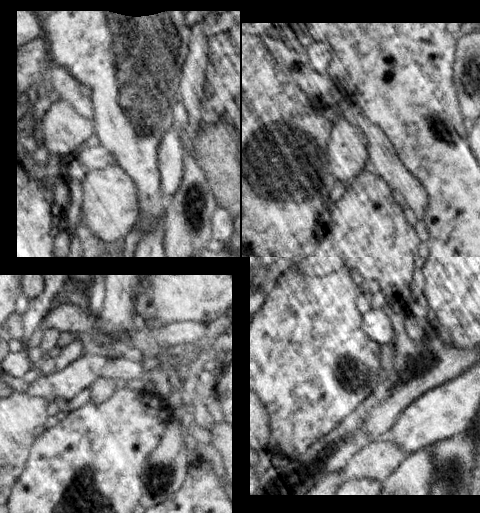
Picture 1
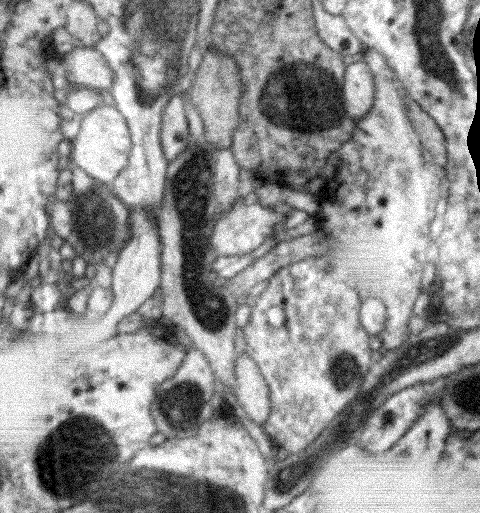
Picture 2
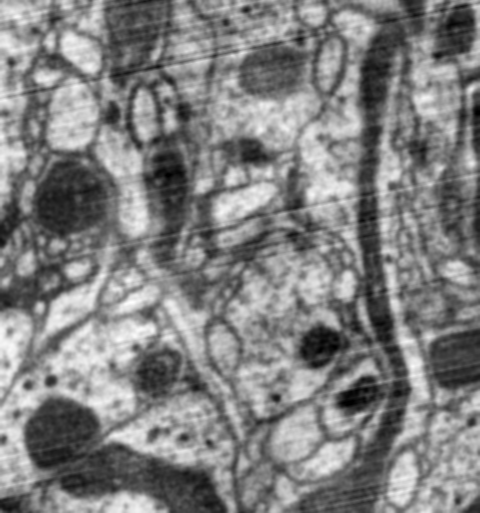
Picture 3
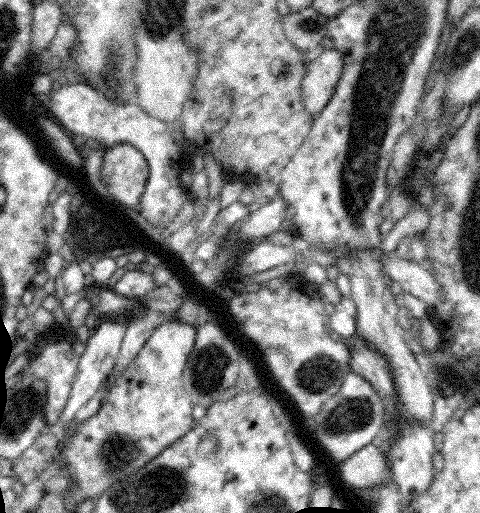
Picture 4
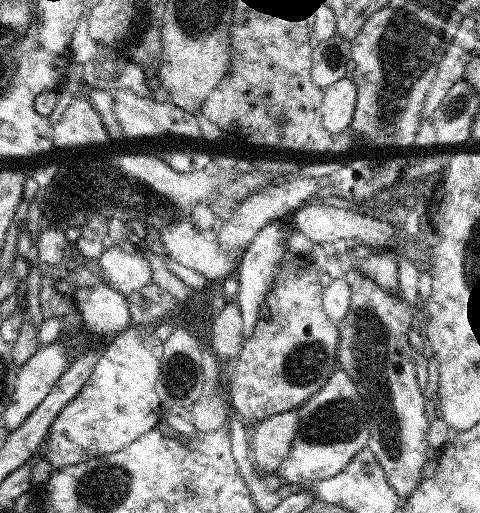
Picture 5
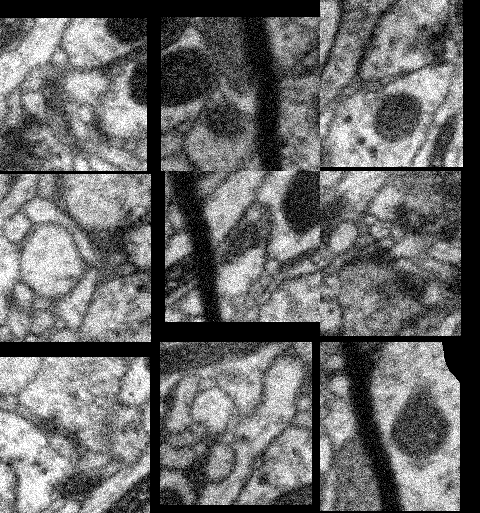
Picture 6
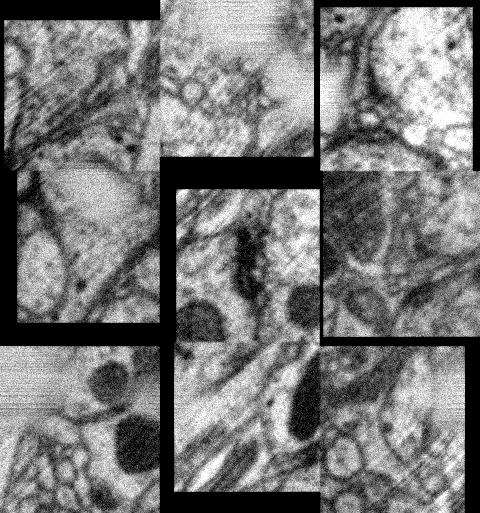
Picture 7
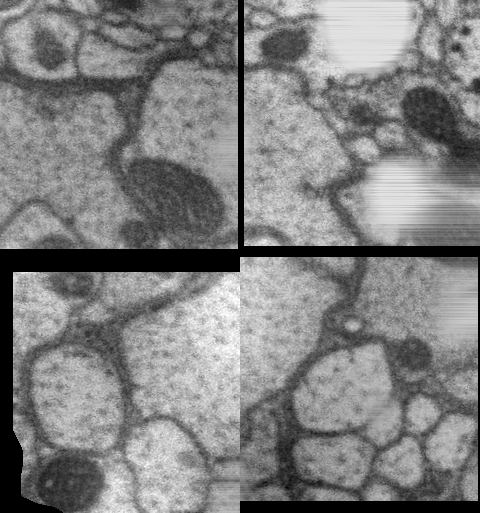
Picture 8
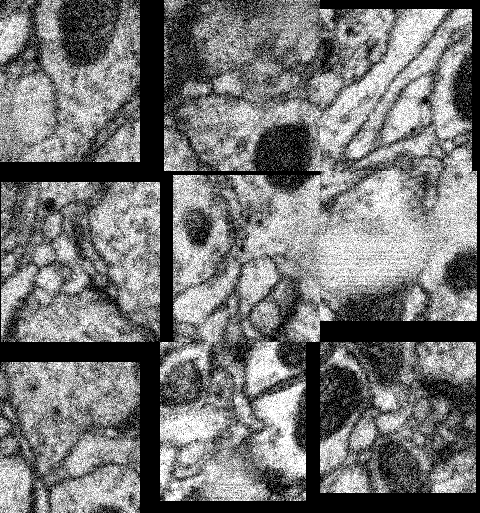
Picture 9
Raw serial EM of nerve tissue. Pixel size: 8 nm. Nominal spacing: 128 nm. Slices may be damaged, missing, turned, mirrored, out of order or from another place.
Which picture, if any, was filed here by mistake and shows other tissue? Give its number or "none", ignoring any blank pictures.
8

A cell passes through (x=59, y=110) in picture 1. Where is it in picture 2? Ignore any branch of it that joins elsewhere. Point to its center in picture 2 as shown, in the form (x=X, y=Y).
(x=87, y=67)

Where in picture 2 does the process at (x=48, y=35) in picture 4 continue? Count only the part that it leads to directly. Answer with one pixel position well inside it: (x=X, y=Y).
(x=83, y=22)

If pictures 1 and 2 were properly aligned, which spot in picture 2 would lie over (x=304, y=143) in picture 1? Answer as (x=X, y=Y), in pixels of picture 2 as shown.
(x=325, y=86)

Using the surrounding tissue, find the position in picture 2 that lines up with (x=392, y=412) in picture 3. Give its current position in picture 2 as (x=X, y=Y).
(x=405, y=439)

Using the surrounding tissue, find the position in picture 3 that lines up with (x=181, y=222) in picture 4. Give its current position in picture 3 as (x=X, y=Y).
(x=192, y=176)

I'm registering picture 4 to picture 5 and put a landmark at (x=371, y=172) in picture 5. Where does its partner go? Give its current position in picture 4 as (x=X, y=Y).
(x=345, y=195)

